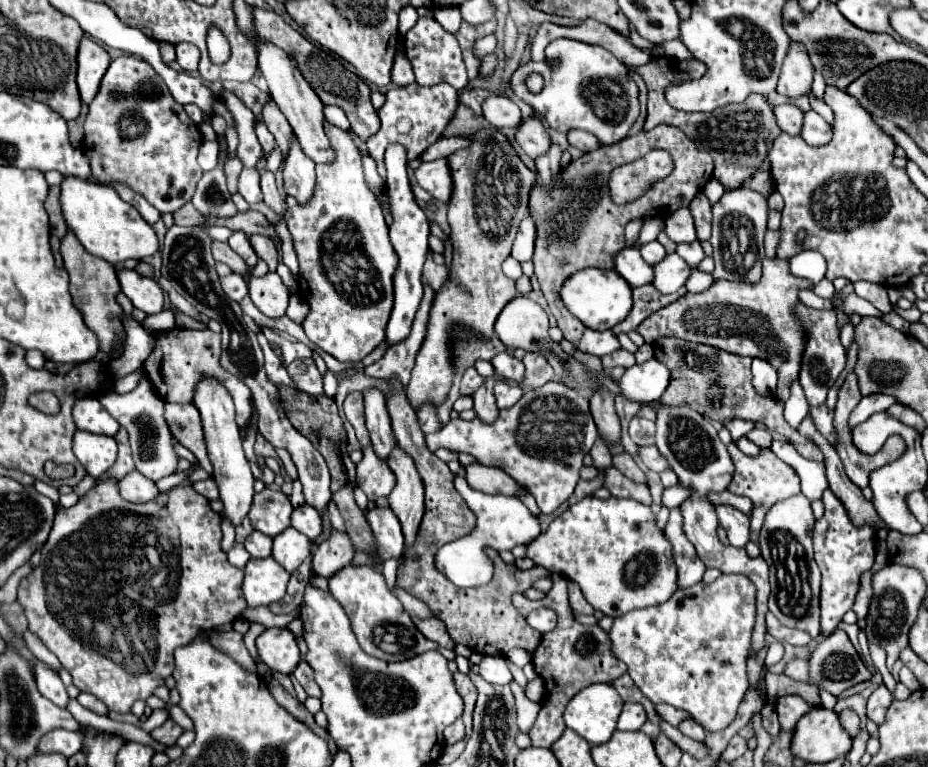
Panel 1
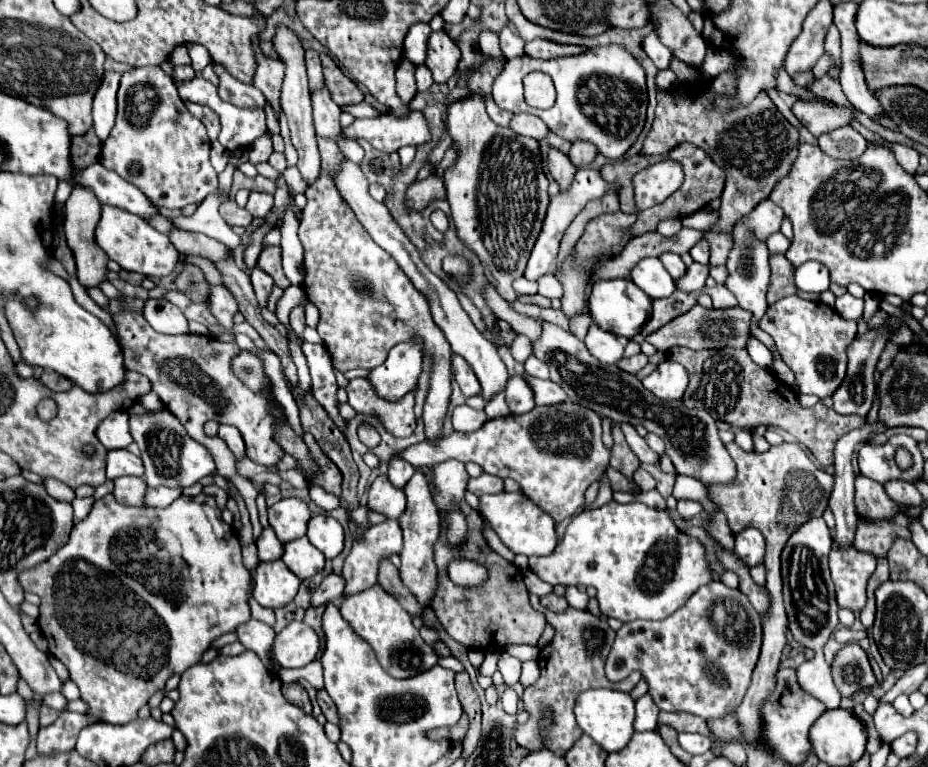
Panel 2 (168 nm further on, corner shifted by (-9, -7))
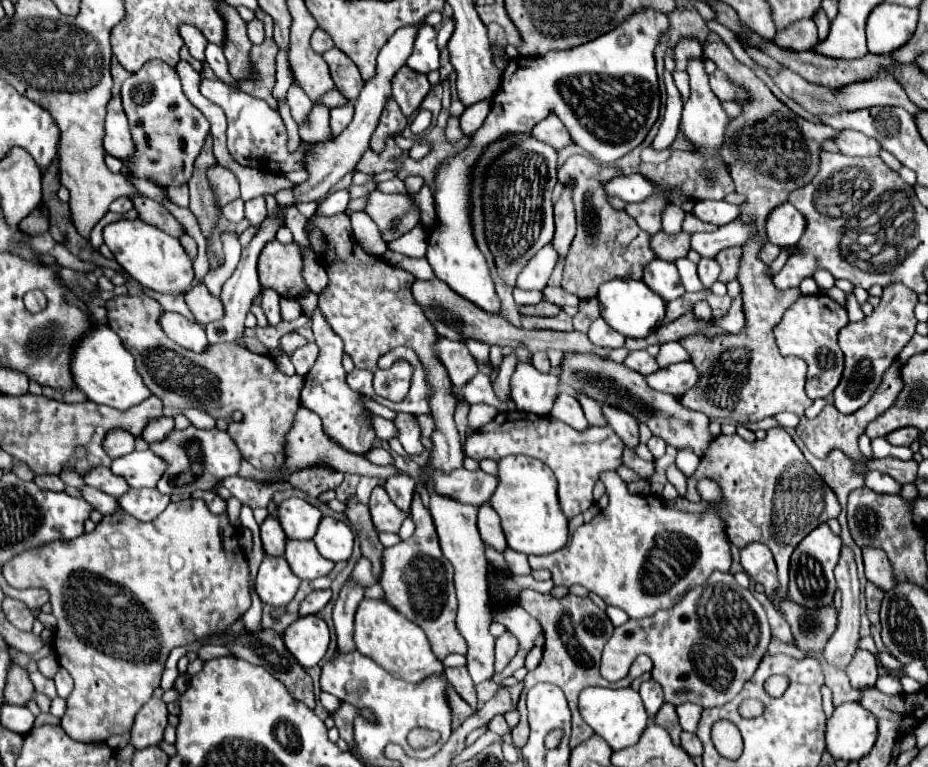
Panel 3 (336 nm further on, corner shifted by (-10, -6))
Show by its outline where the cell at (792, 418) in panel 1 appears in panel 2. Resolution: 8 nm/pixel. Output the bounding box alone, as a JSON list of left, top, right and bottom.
[725,198,783,349]

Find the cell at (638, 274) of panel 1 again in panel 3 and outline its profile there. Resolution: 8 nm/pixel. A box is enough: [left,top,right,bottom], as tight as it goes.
[644,259,686,301]

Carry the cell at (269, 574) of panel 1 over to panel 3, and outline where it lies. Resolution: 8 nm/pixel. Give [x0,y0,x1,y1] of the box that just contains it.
[256,557,300,607]

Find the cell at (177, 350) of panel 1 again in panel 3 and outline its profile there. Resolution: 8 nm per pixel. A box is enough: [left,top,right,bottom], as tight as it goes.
[106,295,304,471]

